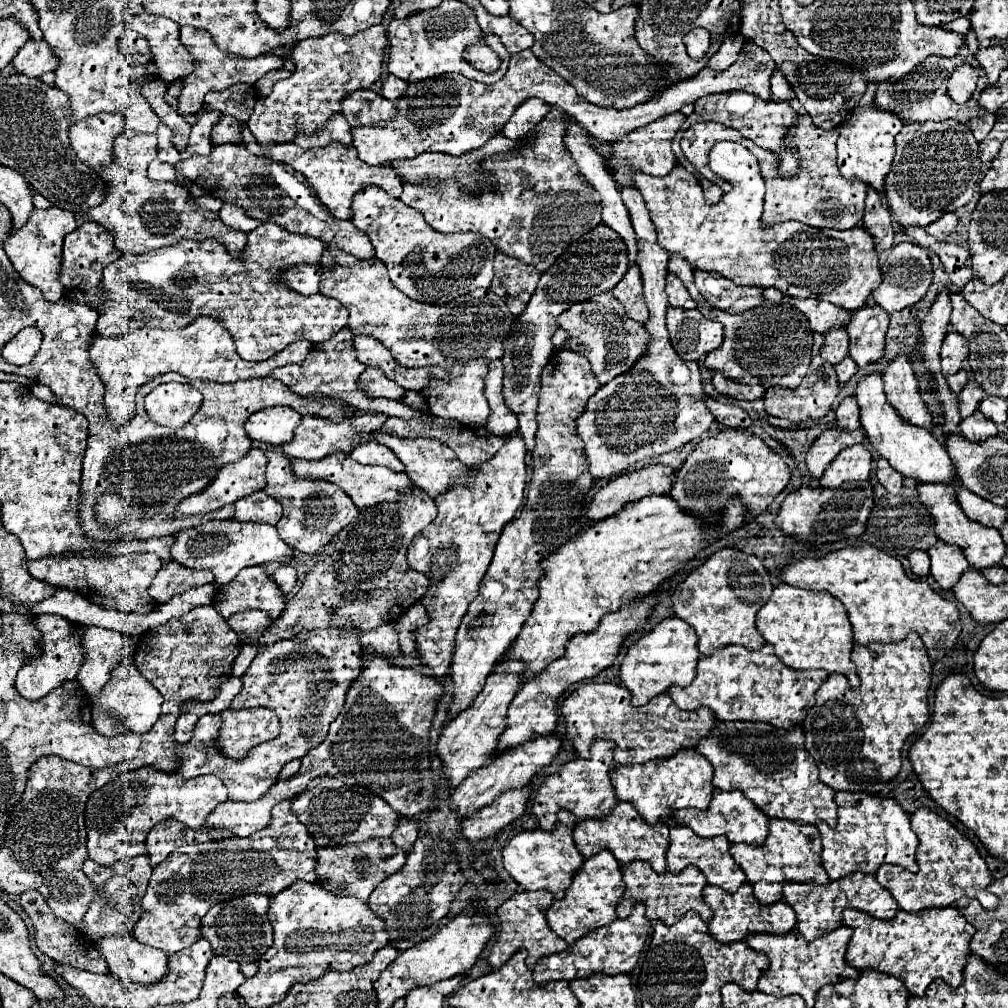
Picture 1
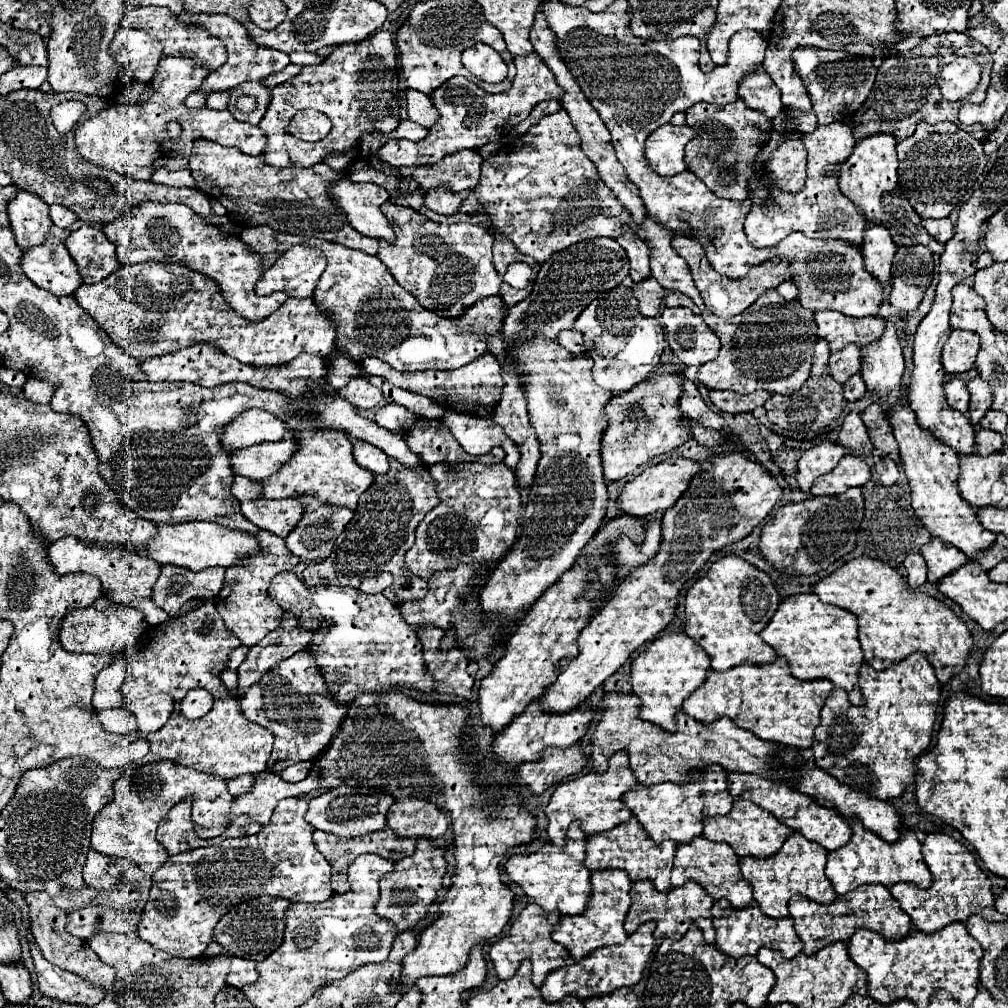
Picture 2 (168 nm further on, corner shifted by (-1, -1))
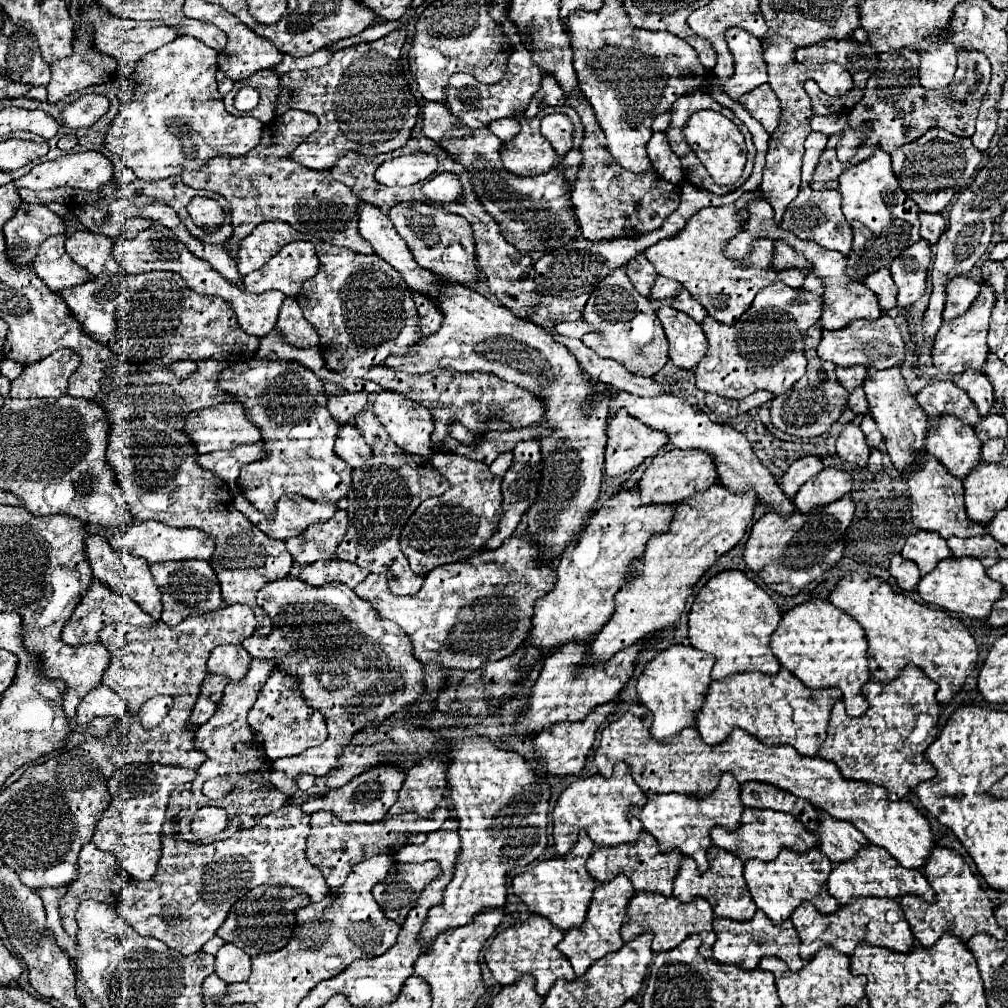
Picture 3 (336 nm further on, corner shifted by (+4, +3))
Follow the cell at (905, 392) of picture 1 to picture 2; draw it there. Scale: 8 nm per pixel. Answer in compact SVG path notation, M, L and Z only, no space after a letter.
M896 406L892 410L892 428L900 446L900 464L910 484L912 508L916 518L922 522L922 526L934 538L940 538L960 548L968 558L988 548L996 540L996 534L984 530L984 526L976 516L976 510L960 498L960 490L956 486L960 476L958 454L952 452L942 442L938 442L932 434L928 434L928 430L922 430L910 406Z

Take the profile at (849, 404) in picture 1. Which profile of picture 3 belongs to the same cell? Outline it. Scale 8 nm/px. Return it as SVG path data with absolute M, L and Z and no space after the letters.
M855 422L845 424L843 432L837 438L837 456L841 456L843 460L847 460L851 464L857 464L857 466L867 464L869 446L867 446L867 440L865 440L859 424L855 424Z

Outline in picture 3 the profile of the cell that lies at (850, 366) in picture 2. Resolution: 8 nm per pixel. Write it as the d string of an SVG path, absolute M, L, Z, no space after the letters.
M837 366L835 368L835 374L837 374L837 380L841 382L841 386L851 392L855 386L861 386L863 384L865 374L867 374L867 368L865 366L849 366L849 368Z

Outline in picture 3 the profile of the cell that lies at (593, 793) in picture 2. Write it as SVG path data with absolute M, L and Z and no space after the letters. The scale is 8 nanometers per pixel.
M625 762L615 764L611 778L603 778L599 774L589 778L577 778L559 794L553 808L555 848L559 848L559 852L565 854L575 844L579 830L585 830L597 846L615 846L621 842L635 842L643 826L635 816L631 816L631 806L643 806L643 802L647 802L647 796L633 780L631 768Z

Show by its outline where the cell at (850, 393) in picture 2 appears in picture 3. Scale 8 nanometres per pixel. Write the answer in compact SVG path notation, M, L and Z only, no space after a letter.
M855 388L849 398L847 398L847 406L855 412L855 414L867 414L869 412L869 406L867 406L867 400L865 400L865 394L861 388Z

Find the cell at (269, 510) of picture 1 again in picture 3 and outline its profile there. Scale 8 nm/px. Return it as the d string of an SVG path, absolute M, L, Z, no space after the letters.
M237 494L233 504L261 532L265 532L269 538L277 538L277 540L287 540L295 534L301 534L309 524L325 522L337 510L337 506L323 506L323 504L311 502L309 498L293 500L291 496L283 496L277 502L275 514L271 518L265 518L265 514L261 510L257 510L243 494Z

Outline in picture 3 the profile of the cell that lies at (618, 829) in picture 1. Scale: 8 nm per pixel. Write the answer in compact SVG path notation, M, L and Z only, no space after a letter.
M641 830L639 840L631 842L631 844L597 846L587 860L587 870L597 882L607 882L623 872L633 882L635 890L671 896L671 892L673 892L671 878L675 878L675 870L679 868L681 858L683 858L683 854L679 854L679 850L675 850L675 848L669 852L661 852L655 838L651 838L651 834L647 830Z

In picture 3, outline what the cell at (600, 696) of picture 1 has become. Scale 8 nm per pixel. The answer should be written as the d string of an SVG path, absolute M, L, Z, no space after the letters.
M629 704L629 710L621 718L609 722L601 732L601 742L593 756L599 774L609 778L613 764L623 760L633 770L635 782L641 790L651 796L667 792L707 794L707 790L715 790L715 786L719 786L719 774L731 772L737 782L757 780L773 784L809 800L813 806L837 820L851 822L869 838L871 844L889 850L905 868L921 868L927 854L931 854L933 834L929 822L917 812L917 808L913 808L907 800L887 800L881 786L843 778L837 766L829 760L819 756L801 756L787 744L767 746L739 728L733 728L723 742L711 746L703 742L695 728L685 728L681 736L657 742L651 736L649 726L651 712L643 704Z

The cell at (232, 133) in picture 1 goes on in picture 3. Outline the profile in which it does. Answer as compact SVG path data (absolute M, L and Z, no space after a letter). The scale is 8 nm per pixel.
M177 36L167 46L147 54L139 70L121 88L121 110L109 124L103 146L117 154L141 180L157 180L183 170L197 170L213 156L243 156L259 144L263 124L251 116L227 114L215 82L217 52L191 36Z

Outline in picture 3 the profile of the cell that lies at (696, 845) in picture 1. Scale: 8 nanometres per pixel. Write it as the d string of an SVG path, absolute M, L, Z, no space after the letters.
M711 846L707 850L707 860L709 860L709 868L705 872L699 872L695 860L689 856L683 856L683 862L673 880L673 896L677 896L681 902L689 902L695 896L703 896L711 904L715 916L719 918L731 918L731 920L751 918L751 914L755 914L757 908L751 900L749 888L743 878L743 862L735 858L735 854L727 850L719 850L717 846Z

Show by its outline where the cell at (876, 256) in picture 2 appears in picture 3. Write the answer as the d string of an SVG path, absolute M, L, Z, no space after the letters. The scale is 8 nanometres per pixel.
M881 268L873 274L867 274L865 280L863 280L871 292L877 294L879 298L879 304L881 304L881 310L887 310L887 308L893 308L897 306L897 286L889 274L889 268Z

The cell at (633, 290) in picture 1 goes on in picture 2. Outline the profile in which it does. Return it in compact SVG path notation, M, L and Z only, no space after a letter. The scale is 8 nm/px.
M648 278L640 284L632 284L632 294L638 298L640 312L644 316L656 316L660 310L662 298L666 296L666 290L654 278Z

